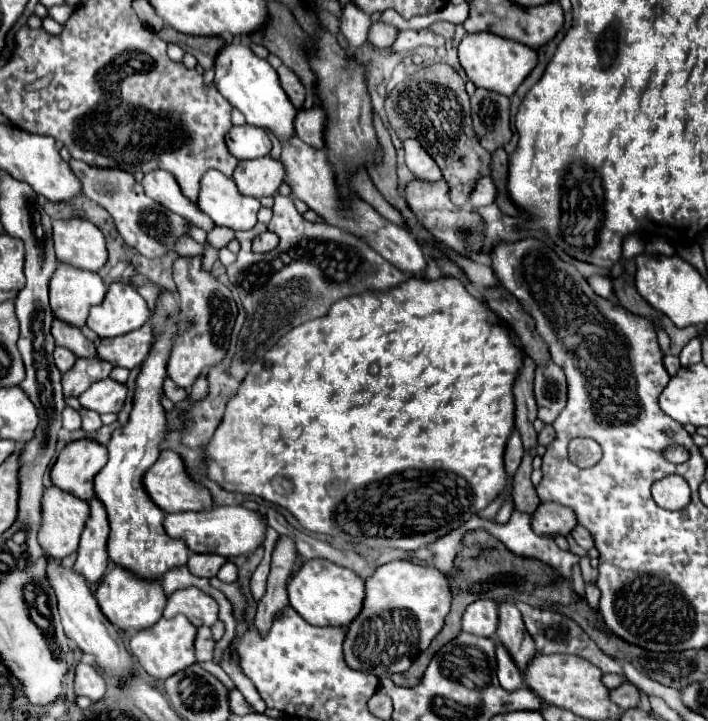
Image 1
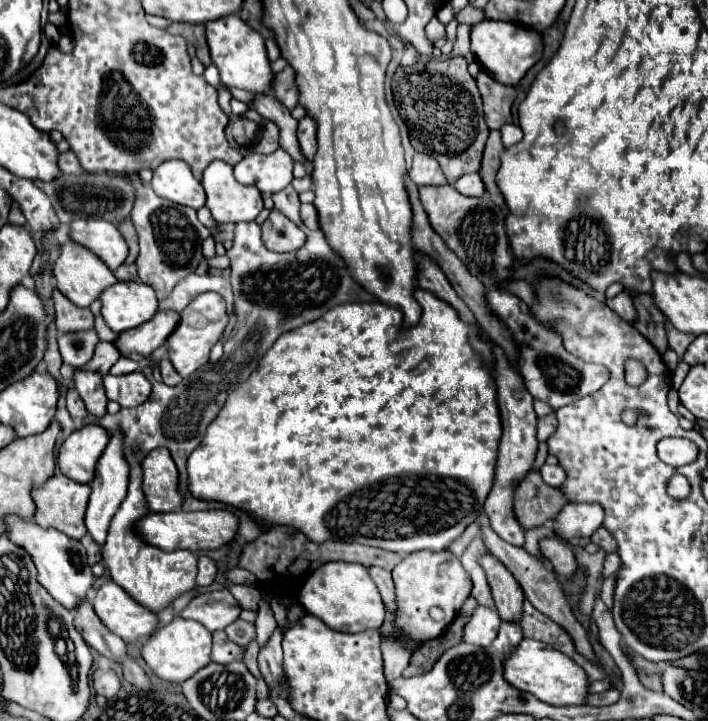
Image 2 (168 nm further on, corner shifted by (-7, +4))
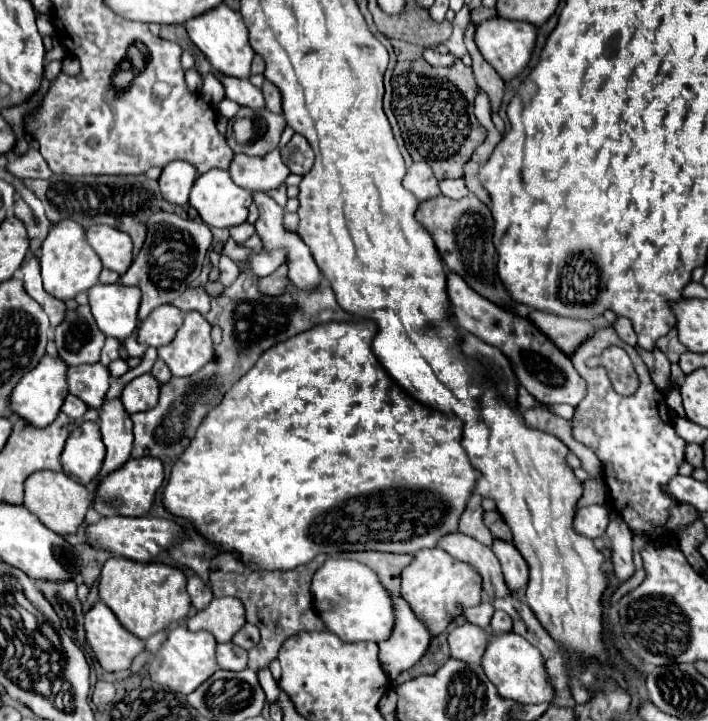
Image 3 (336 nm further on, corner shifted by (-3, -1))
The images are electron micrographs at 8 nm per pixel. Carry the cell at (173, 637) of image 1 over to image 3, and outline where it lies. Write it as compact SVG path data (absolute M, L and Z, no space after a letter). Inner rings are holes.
M179 624L169 632L167 640L161 644L157 654L153 656L153 660L149 664L149 676L153 682L157 682L161 686L167 686L181 694L189 694L193 688L203 684L217 670L215 646L217 646L217 642L215 642L213 634L203 632L203 630L191 632L191 630L187 630L185 624Z

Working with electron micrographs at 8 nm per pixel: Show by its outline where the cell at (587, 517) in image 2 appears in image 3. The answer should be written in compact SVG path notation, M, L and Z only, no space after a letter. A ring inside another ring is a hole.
M585 506L575 512L573 530L585 538L601 538L609 524L609 510L605 506Z

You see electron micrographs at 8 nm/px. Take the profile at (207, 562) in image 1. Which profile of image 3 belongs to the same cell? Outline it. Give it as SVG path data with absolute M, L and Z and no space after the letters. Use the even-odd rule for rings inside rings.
M191 574L191 576L189 576L187 592L189 592L189 596L191 596L191 604L193 604L197 610L205 608L205 606L213 600L213 592L209 590L209 586L207 586L197 574Z

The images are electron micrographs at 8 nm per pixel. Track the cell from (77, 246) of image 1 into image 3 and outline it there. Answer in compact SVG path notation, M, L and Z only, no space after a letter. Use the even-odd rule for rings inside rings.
M89 226L85 230L85 236L89 246L97 252L97 256L101 258L107 270L119 274L127 272L129 264L133 262L133 254L131 254L133 244L125 232L115 230L111 226Z

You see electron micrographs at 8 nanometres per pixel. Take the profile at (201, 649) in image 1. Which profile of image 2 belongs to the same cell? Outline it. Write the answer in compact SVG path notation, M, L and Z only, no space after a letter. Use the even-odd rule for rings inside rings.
M217 631L213 635L213 653L211 653L211 659L215 663L221 663L221 665L229 665L237 659L241 659L245 653L245 647L233 643L227 639L225 631Z

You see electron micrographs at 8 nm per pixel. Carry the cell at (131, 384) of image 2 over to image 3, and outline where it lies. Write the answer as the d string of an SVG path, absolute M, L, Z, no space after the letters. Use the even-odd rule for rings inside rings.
M151 374L137 376L123 388L121 394L121 402L129 414L149 410L157 404L157 400L159 400L159 382Z

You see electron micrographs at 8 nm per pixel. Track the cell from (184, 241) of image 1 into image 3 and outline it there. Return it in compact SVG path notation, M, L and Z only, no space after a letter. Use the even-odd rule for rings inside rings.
M222 255L219 263L220 282L224 287L230 286L240 274L238 266L227 256Z

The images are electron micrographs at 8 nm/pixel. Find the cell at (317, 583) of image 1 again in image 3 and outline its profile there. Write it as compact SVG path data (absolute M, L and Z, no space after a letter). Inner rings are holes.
M327 560L313 576L311 594L313 606L325 622L325 628L337 634L343 642L381 642L389 638L395 622L391 598L387 596L377 574L373 574L373 570L365 564L355 560Z

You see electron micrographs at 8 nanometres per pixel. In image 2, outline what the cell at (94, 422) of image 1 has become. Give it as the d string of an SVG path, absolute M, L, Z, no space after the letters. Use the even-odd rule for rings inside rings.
M75 369L73 381L75 381L75 389L81 395L87 411L97 417L105 415L107 397L105 397L105 387L103 387L103 375L99 371Z

